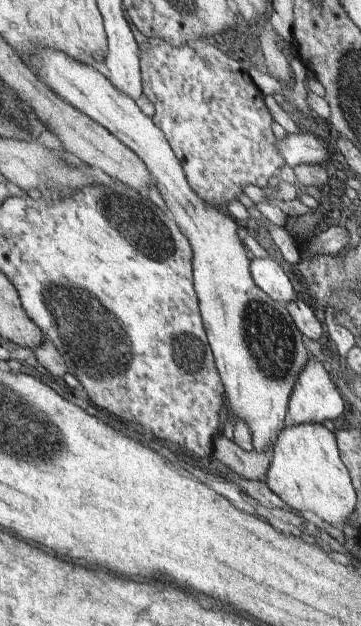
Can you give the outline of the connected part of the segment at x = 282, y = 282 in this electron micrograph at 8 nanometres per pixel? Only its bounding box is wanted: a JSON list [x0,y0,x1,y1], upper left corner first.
[251,257,296,304]

